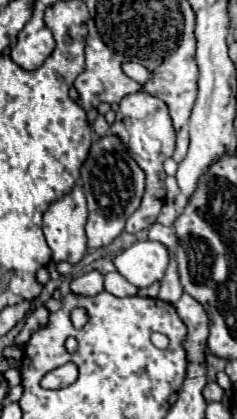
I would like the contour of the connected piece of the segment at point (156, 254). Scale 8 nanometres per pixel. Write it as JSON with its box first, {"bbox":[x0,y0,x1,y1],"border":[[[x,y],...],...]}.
{"bbox":[115,241,169,289],"border":[[[137,241],[115,257],[117,271],[139,289],[161,281],[167,265],[169,251],[159,241]]]}

